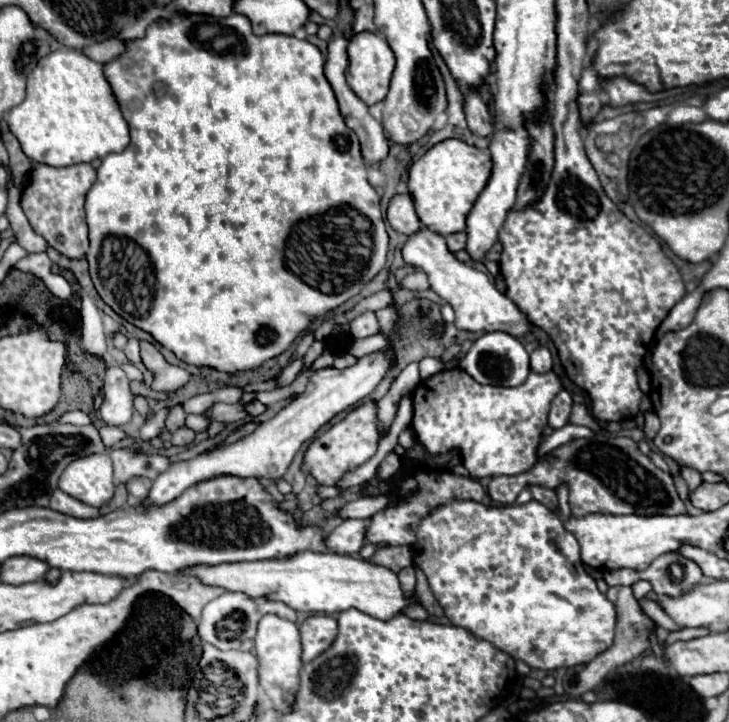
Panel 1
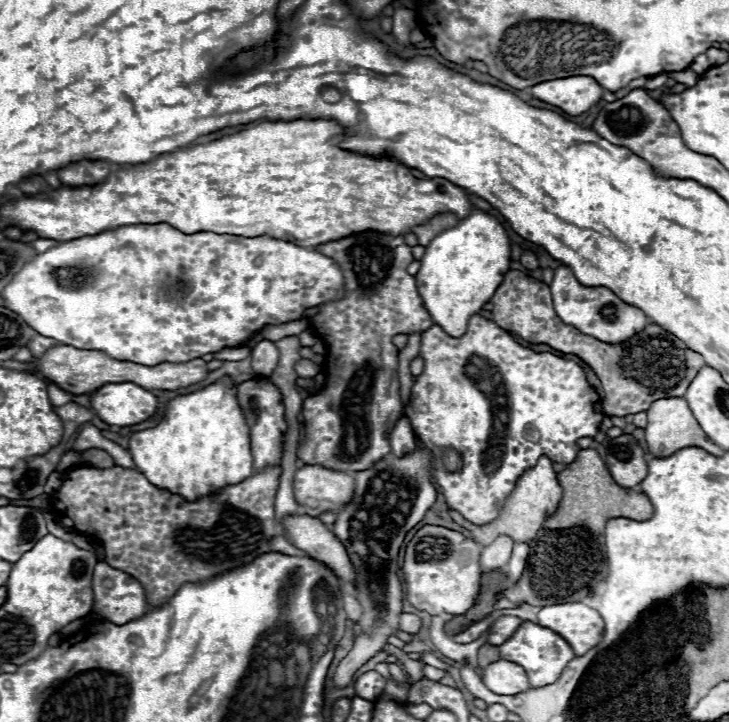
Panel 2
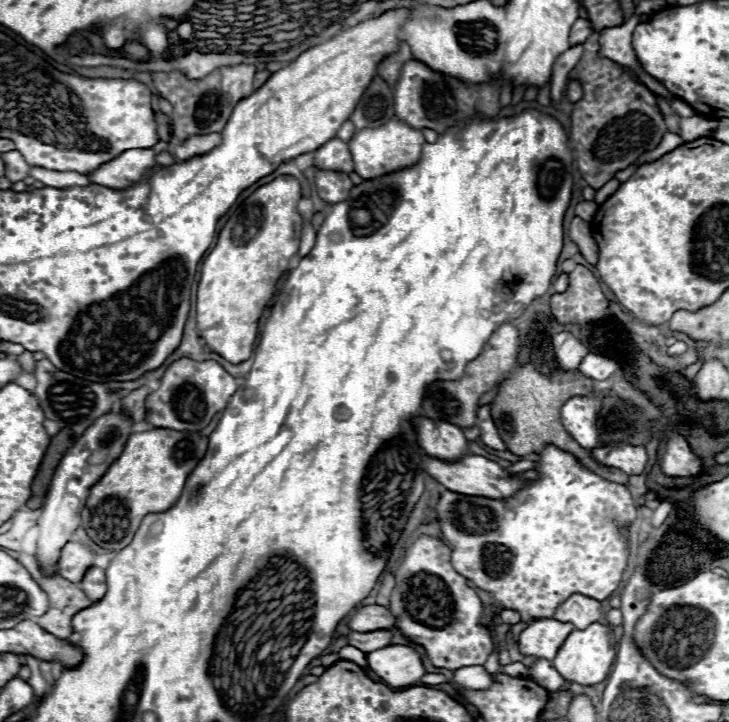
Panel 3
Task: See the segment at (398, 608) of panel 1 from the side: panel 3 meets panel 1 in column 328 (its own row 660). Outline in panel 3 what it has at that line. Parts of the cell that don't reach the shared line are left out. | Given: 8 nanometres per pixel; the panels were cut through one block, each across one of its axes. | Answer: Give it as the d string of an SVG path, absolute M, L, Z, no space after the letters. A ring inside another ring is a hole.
M592 622L584 630L574 630L564 640L564 646L560 646L556 658L552 660L554 668L566 680L582 684L582 686L594 686L594 684L602 682L602 680L606 680L606 676L610 674L610 668L614 664L614 658L616 658L616 650L614 650L612 642L610 642L610 634L612 634L612 628L604 626L604 624L598 624L598 622Z

